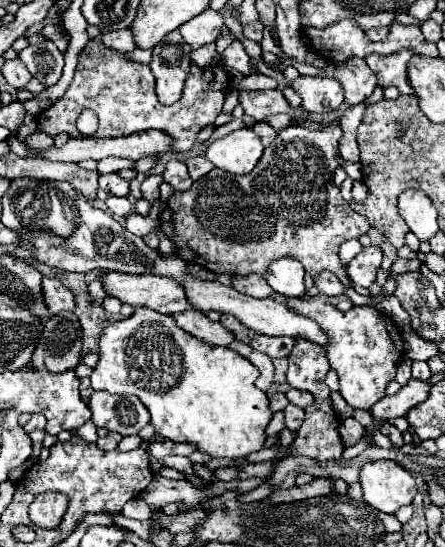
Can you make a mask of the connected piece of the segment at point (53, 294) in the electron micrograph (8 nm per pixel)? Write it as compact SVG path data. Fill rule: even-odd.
M48 276L42 278L42 296L50 314L58 314L62 310L74 308L72 292L58 278L48 278Z

